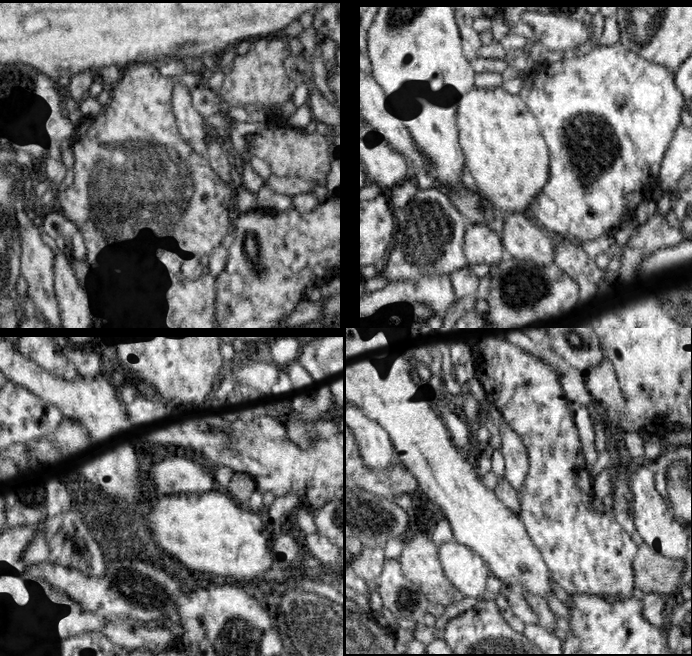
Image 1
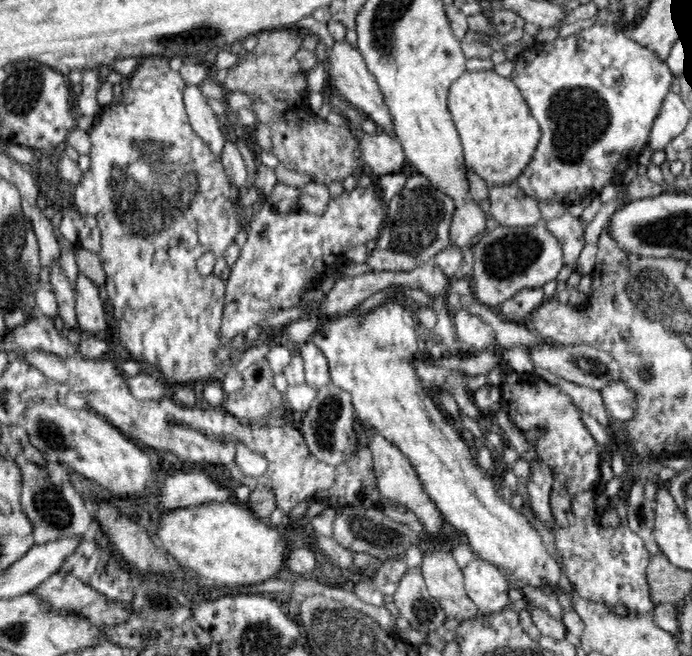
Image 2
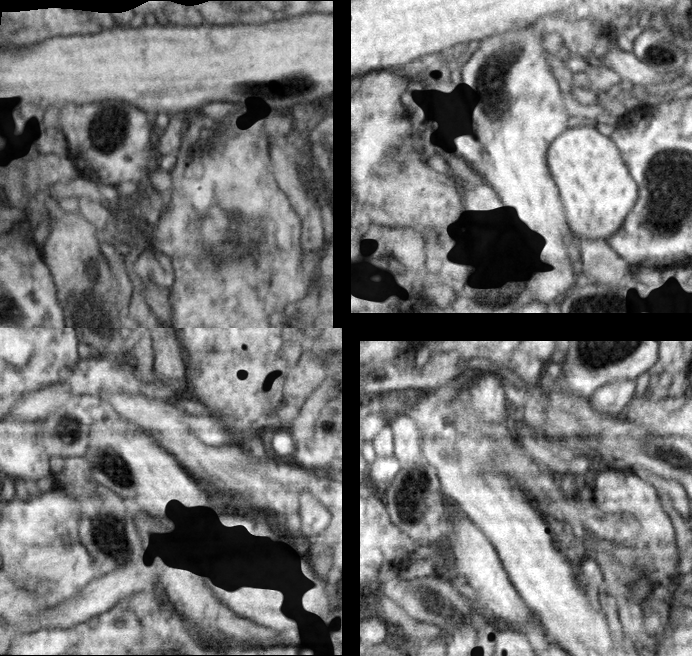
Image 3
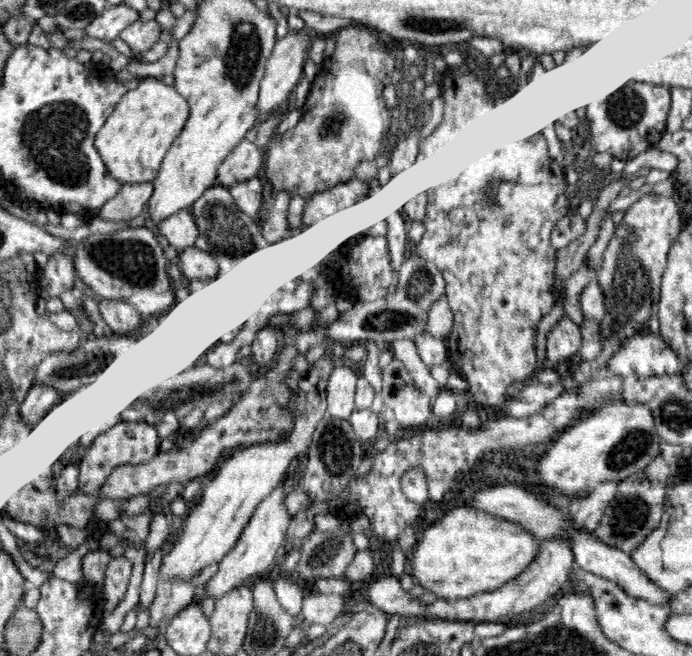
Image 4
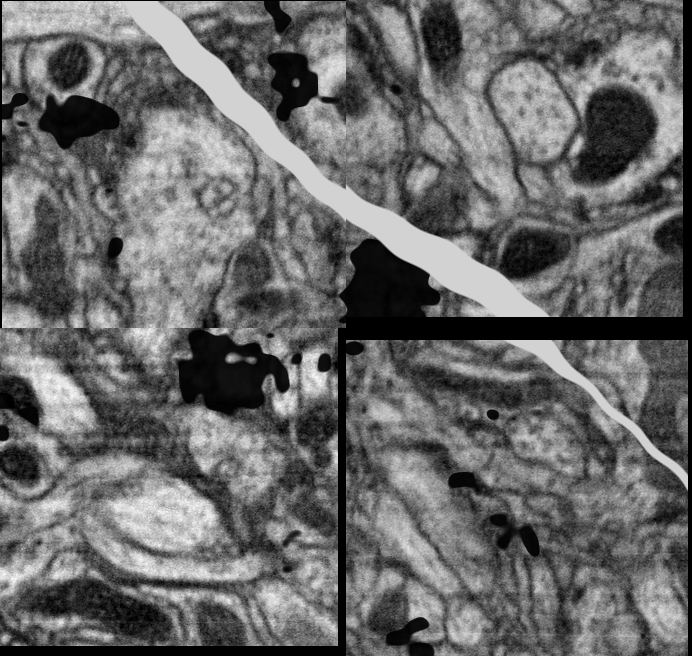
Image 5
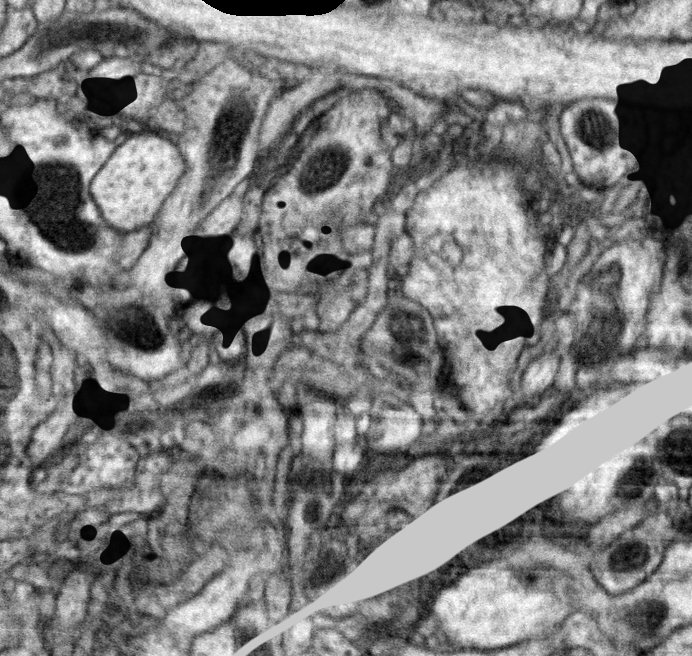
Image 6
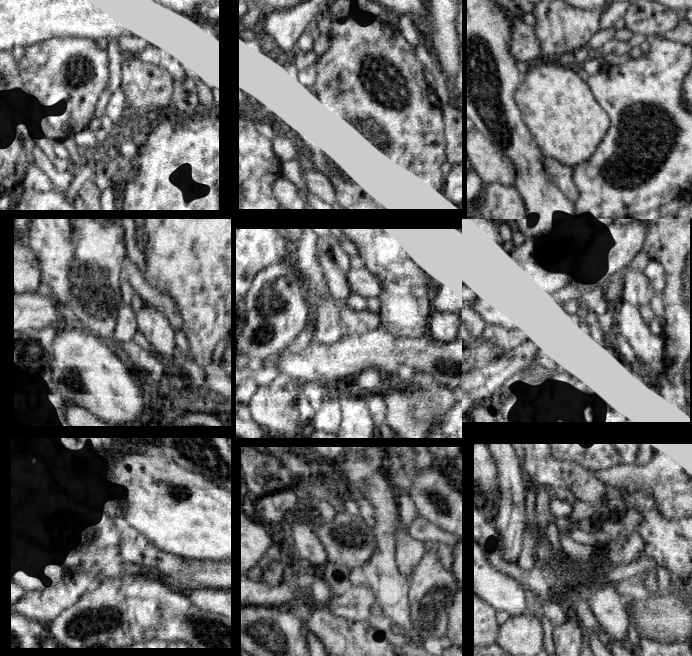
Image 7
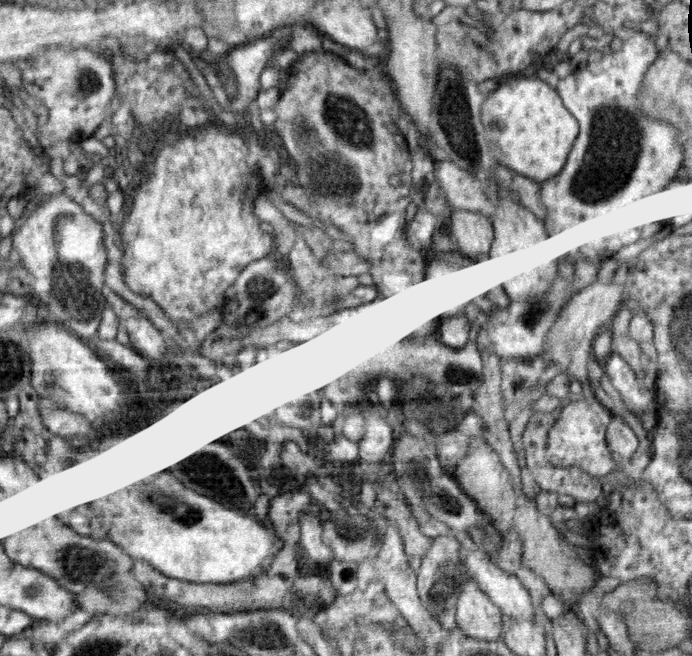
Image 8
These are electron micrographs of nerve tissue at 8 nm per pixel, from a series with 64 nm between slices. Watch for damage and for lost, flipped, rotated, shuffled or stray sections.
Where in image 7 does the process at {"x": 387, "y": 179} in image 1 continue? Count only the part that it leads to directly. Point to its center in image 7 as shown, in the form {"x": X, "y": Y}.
{"x": 491, "y": 164}

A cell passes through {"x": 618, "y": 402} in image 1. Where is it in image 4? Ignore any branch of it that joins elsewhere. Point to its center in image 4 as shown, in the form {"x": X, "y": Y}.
{"x": 40, "y": 397}

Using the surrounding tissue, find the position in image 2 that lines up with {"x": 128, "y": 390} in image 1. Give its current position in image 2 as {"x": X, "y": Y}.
{"x": 136, "y": 367}

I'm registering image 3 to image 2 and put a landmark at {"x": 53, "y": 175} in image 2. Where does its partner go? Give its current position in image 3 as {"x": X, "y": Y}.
{"x": 132, "y": 213}

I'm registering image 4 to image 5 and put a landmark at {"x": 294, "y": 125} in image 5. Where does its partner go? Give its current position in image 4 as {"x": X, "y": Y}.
{"x": 390, "y": 145}

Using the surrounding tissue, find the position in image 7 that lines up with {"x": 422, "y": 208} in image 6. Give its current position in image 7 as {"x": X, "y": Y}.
{"x": 266, "y": 152}

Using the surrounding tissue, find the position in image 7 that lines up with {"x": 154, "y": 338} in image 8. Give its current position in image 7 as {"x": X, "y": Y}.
{"x": 169, "y": 340}

